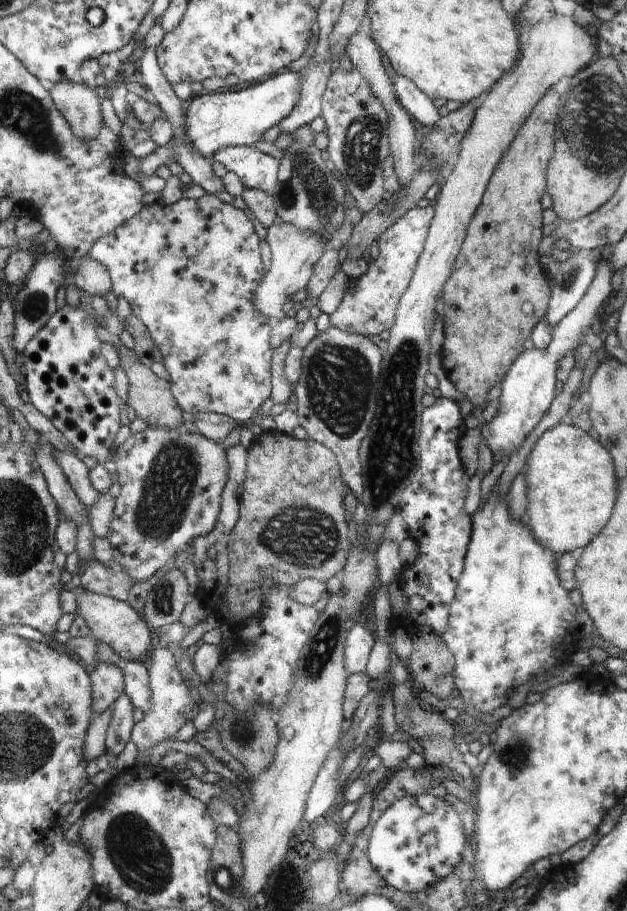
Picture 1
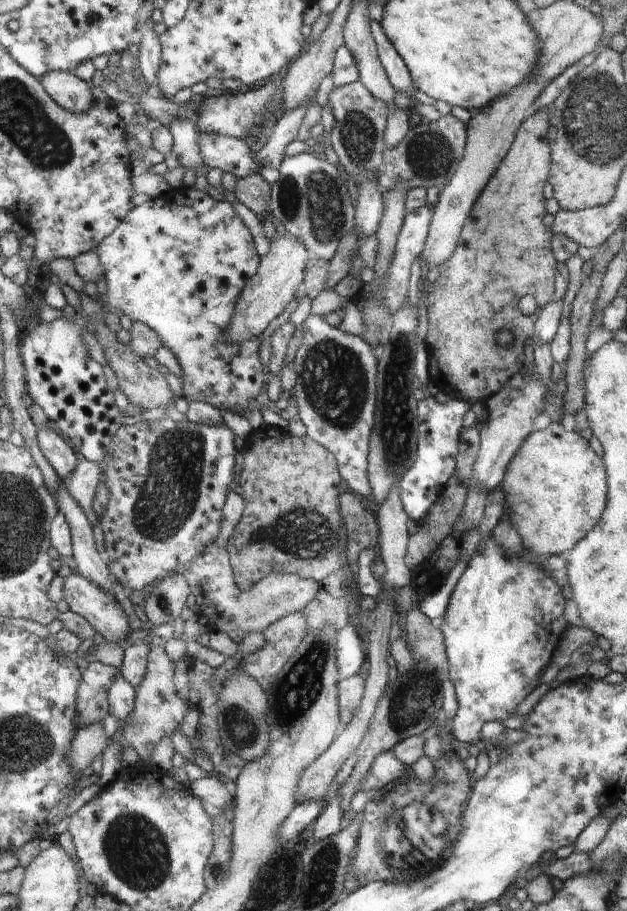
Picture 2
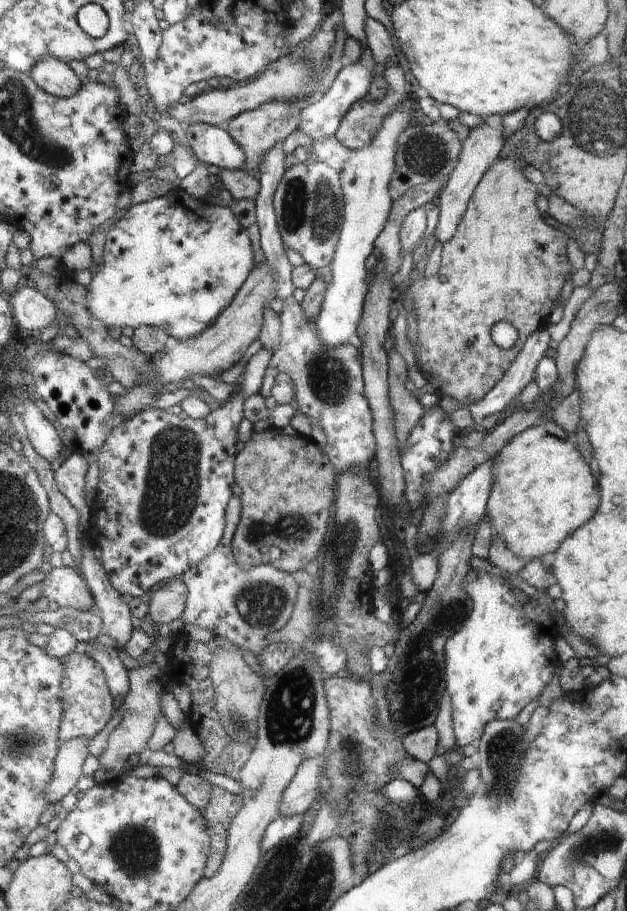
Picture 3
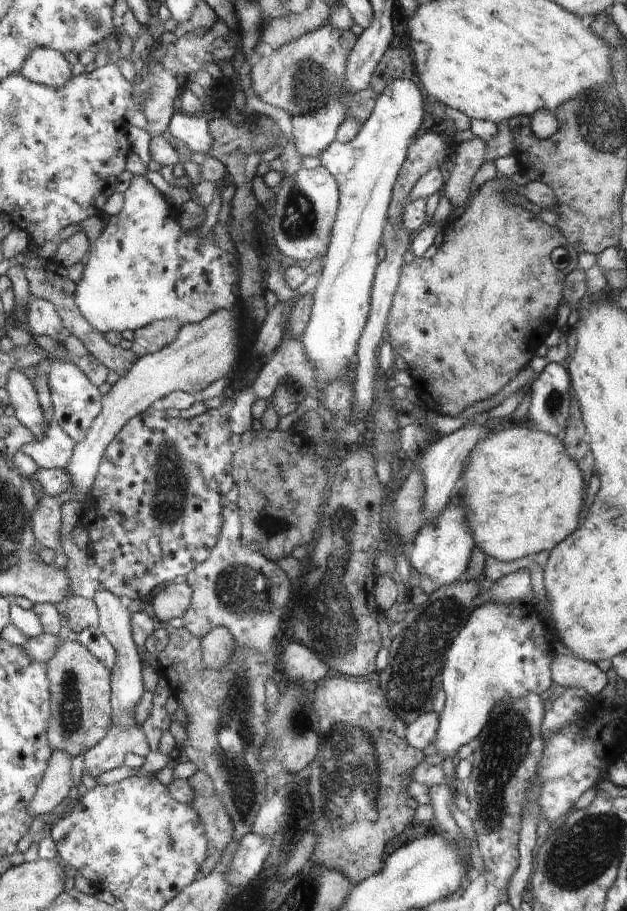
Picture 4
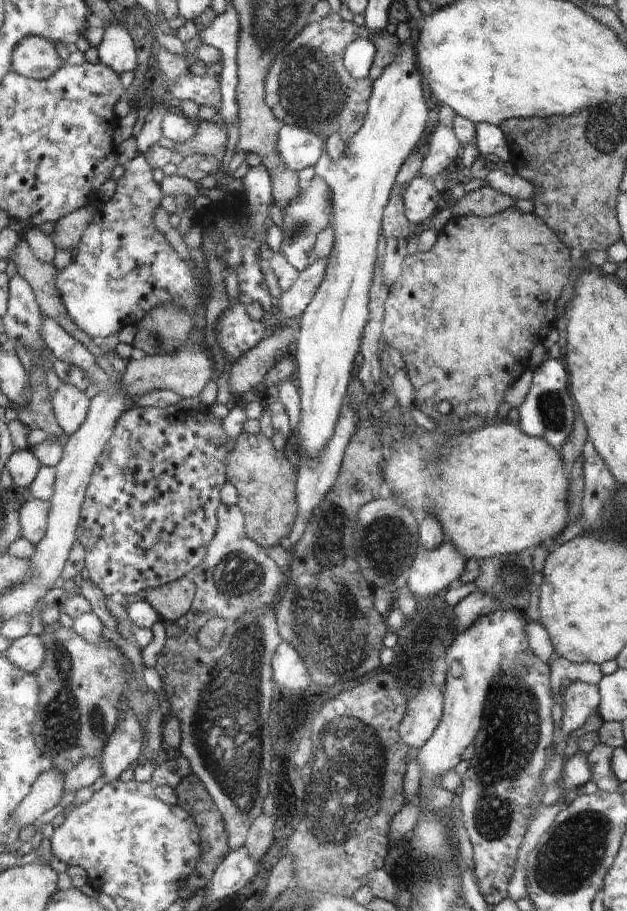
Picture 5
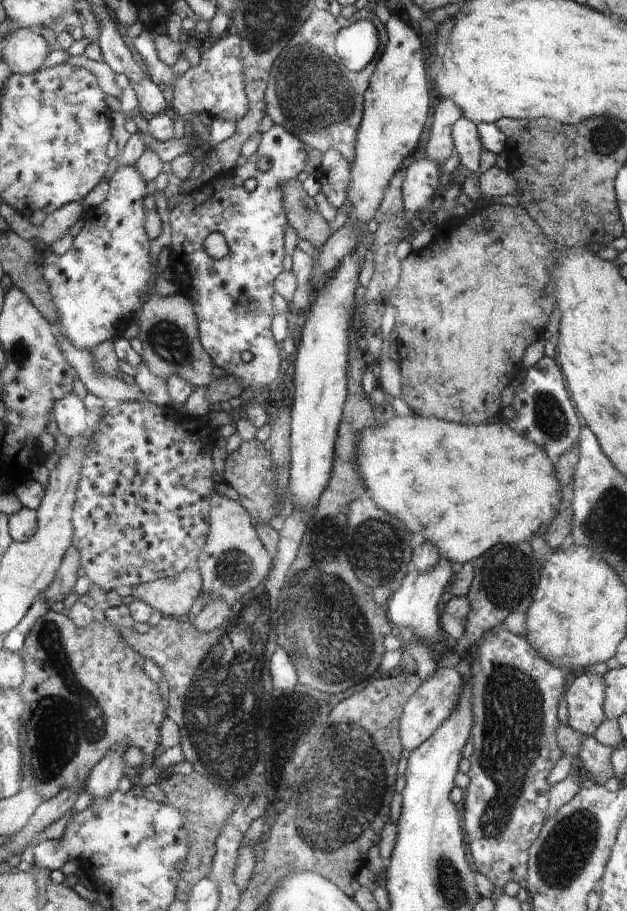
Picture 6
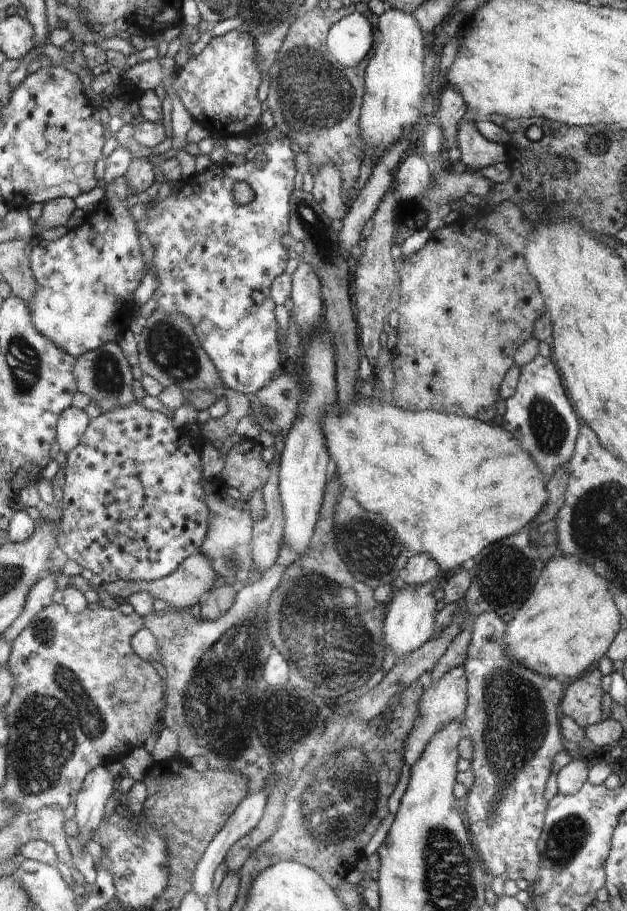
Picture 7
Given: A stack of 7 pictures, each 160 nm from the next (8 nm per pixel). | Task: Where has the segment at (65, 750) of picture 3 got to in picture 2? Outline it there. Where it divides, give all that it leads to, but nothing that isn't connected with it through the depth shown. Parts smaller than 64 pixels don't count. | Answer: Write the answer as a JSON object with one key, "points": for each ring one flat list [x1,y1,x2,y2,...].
{"points":[[93,722,80,727,73,749,69,753,69,761,78,770,86,770,96,756,100,756,110,743,104,733,103,722]]}

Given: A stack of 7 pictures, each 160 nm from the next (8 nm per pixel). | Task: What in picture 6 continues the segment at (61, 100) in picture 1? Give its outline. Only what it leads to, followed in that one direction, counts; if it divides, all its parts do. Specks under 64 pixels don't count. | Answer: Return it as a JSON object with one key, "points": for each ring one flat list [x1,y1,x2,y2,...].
{"points":[[19,28,3,42,5,62,14,73,33,74,40,72,46,58,53,52,48,40,32,28]]}

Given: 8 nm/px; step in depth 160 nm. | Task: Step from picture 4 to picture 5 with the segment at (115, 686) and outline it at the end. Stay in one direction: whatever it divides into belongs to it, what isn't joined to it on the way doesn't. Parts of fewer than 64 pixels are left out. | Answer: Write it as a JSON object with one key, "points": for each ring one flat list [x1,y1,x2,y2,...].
{"points":[[132,712,120,714,114,732,100,756,102,776,106,782,118,780,125,770,134,767,142,757,144,734]]}

